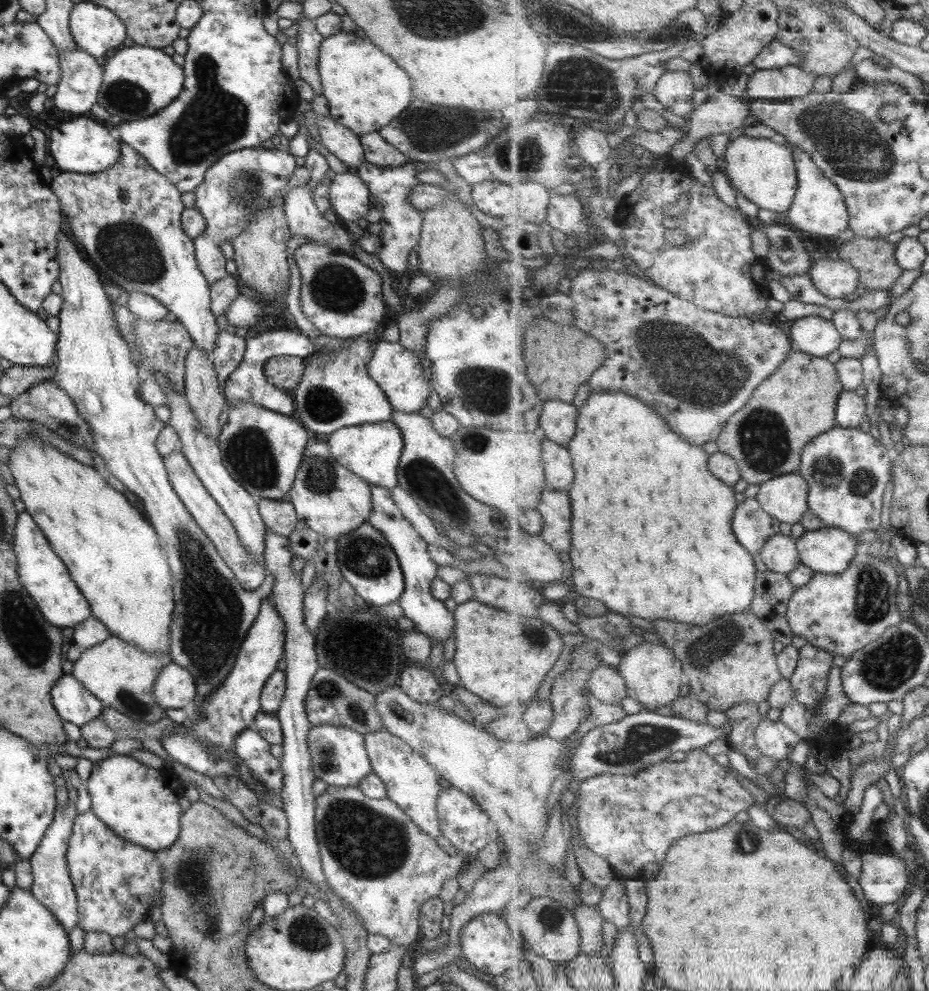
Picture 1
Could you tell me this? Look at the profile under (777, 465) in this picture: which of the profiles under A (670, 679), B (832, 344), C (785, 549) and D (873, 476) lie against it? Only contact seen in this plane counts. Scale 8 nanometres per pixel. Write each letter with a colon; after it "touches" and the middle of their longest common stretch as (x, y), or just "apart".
A: apart
B: touches (808, 353)
C: apart
D: touches (810, 442)

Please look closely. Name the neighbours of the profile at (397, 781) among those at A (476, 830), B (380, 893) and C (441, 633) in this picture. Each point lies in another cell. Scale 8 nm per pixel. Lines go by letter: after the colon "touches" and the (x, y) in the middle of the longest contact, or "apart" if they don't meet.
A: touches (436, 813)
B: touches (408, 818)
C: apart

